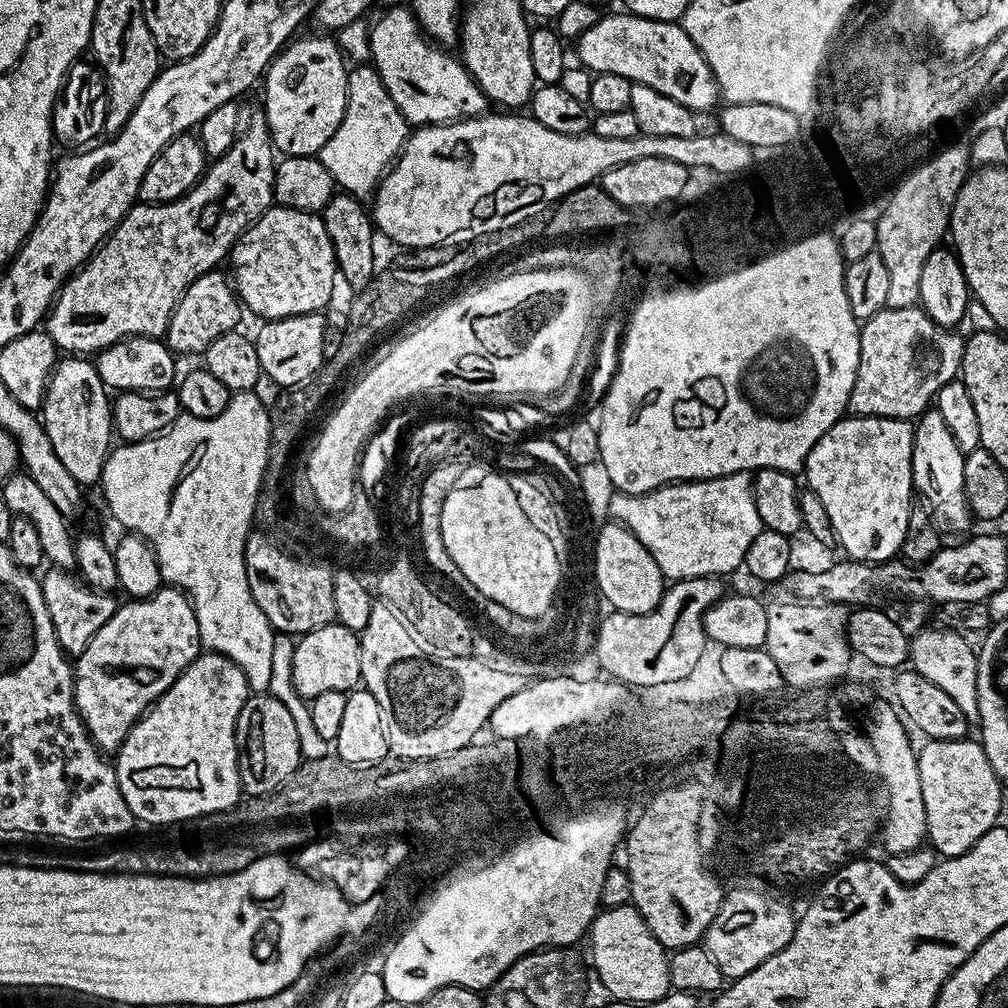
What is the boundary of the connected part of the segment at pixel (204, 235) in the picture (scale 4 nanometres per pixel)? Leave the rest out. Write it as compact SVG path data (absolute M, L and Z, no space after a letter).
M256 106L256 108L250 109L249 112L247 109L246 115L242 120L242 127L236 134L236 141L226 150L226 154L215 157L205 167L200 181L185 196L180 196L176 200L170 200L166 204L150 204L147 202L133 204L131 210L120 219L119 226L96 249L94 255L86 261L83 268L73 274L64 284L63 288L60 289L59 294L56 295L56 303L52 305L52 310L46 317L46 331L49 338L56 343L57 349L64 354L97 354L103 351L104 348L125 340L129 336L163 337L167 333L168 323L172 317L174 306L178 306L178 302L182 298L184 291L202 274L213 271L219 265L216 263L223 256L225 259L231 253L232 248L236 245L236 241L240 239L240 235L248 229L248 225L254 223L266 209L273 207L274 197L272 195L272 187L274 186L274 174L276 173L277 163L278 160L274 155L272 137L268 135L268 120L264 116L263 107Z

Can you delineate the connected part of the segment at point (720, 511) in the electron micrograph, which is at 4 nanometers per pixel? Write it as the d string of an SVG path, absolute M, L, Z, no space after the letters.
M746 472L716 476L713 480L666 484L643 496L615 491L610 500L608 515L615 523L632 531L634 538L638 538L638 542L642 542L642 546L650 550L664 577L672 582L690 576L723 577L724 572L732 572L736 567L739 569L743 565L746 550L750 550L750 542L758 538L762 527L758 510L754 506L752 476Z

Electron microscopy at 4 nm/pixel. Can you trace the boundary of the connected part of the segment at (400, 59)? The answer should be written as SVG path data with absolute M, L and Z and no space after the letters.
M404 6L404 8L388 8L376 21L372 24L372 33L367 33L366 48L372 51L371 63L374 65L376 72L380 75L381 82L385 86L385 90L389 92L390 98L393 99L394 105L401 111L409 125L423 126L425 124L451 124L454 120L463 120L469 116L482 116L489 111L490 101L485 96L483 90L476 85L476 80L473 78L472 73L464 67L463 63L455 55L451 56L451 51L445 50L441 45L431 41L423 32L420 31L420 24L417 22L415 16L412 14L411 7Z

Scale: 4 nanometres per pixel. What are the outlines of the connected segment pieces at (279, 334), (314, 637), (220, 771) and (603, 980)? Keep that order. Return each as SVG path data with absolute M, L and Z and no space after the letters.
M307 312L301 316L287 316L261 323L261 328L254 335L261 373L279 386L302 384L310 379L325 361L322 346L324 322L325 317L320 312Z
M339 622L313 627L295 641L292 682L297 694L303 698L326 694L326 690L348 692L355 689L361 683L361 670L359 635Z
M201 651L194 662L177 678L174 686L166 690L159 700L136 721L136 724L128 732L128 737L120 745L114 756L114 767L116 769L116 781L122 790L122 798L126 798L126 806L130 806L133 817L137 821L145 820L148 824L172 824L175 820L195 821L198 816L209 816L211 812L221 812L234 805L242 799L242 789L240 786L240 761L236 751L236 723L238 714L242 710L244 703L249 698L248 679L246 674L242 674L240 667L230 658L226 658L221 652Z
M625 906L623 908L604 908L597 912L595 920L592 921L590 929L590 940L592 936L592 964L596 967L596 976L600 979L600 984L609 992L612 1000L625 1000L626 1002L634 1002L639 1006L642 1002L658 1002L658 998L662 998L672 988L670 982L670 970L668 969L669 953L658 942L658 938L654 938L654 934L650 934L650 926L646 926L646 922L640 917L640 912L634 906Z

